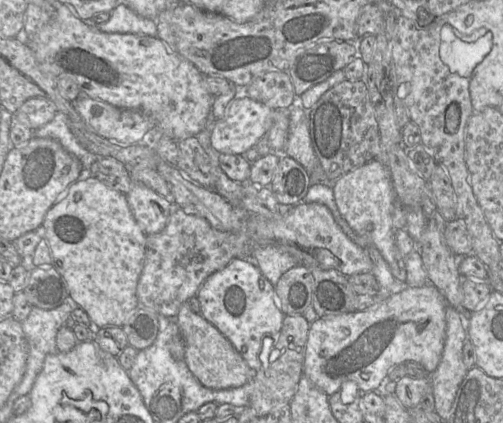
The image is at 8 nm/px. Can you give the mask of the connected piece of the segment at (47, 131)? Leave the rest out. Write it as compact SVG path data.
M57 111L50 122L33 132L33 136L58 141L67 152L74 155L81 162L83 171L89 171L91 165L99 157L102 157L88 151L79 143L62 112Z

